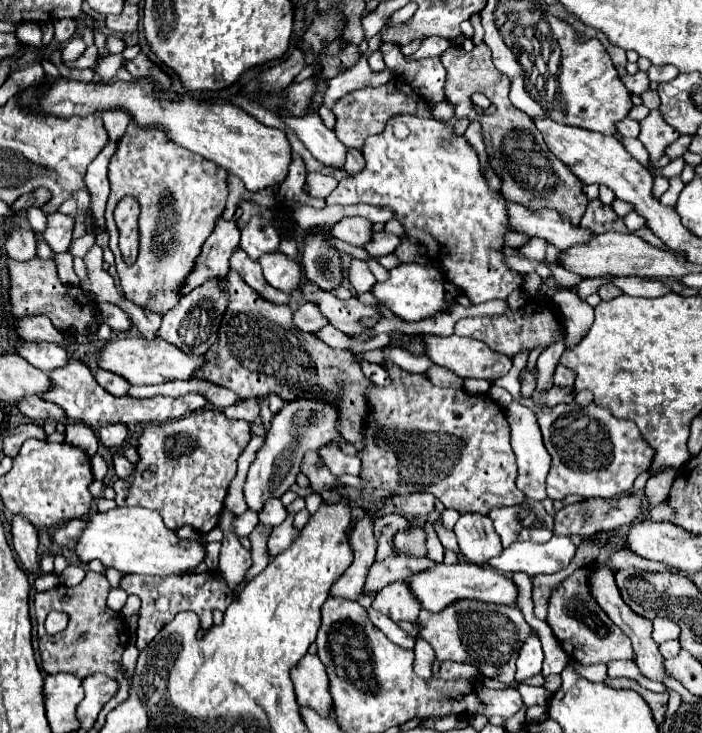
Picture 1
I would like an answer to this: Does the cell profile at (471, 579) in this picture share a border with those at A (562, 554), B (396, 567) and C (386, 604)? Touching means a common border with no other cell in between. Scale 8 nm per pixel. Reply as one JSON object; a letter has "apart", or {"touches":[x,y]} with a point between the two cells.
{"A":{"touches":[496,570]},"B":{"touches":[421,570]},"C":{"touches":[414,595]}}

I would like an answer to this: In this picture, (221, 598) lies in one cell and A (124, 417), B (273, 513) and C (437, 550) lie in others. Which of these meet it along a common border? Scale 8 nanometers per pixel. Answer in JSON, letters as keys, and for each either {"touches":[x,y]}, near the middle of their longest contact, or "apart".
{"A":"apart","B":"apart","C":"apart"}

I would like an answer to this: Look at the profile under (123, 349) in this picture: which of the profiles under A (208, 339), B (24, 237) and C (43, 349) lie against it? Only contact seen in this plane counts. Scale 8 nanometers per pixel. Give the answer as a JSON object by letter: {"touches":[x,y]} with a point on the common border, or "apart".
{"A":{"touches":[178,347]},"B":"apart","C":"apart"}

